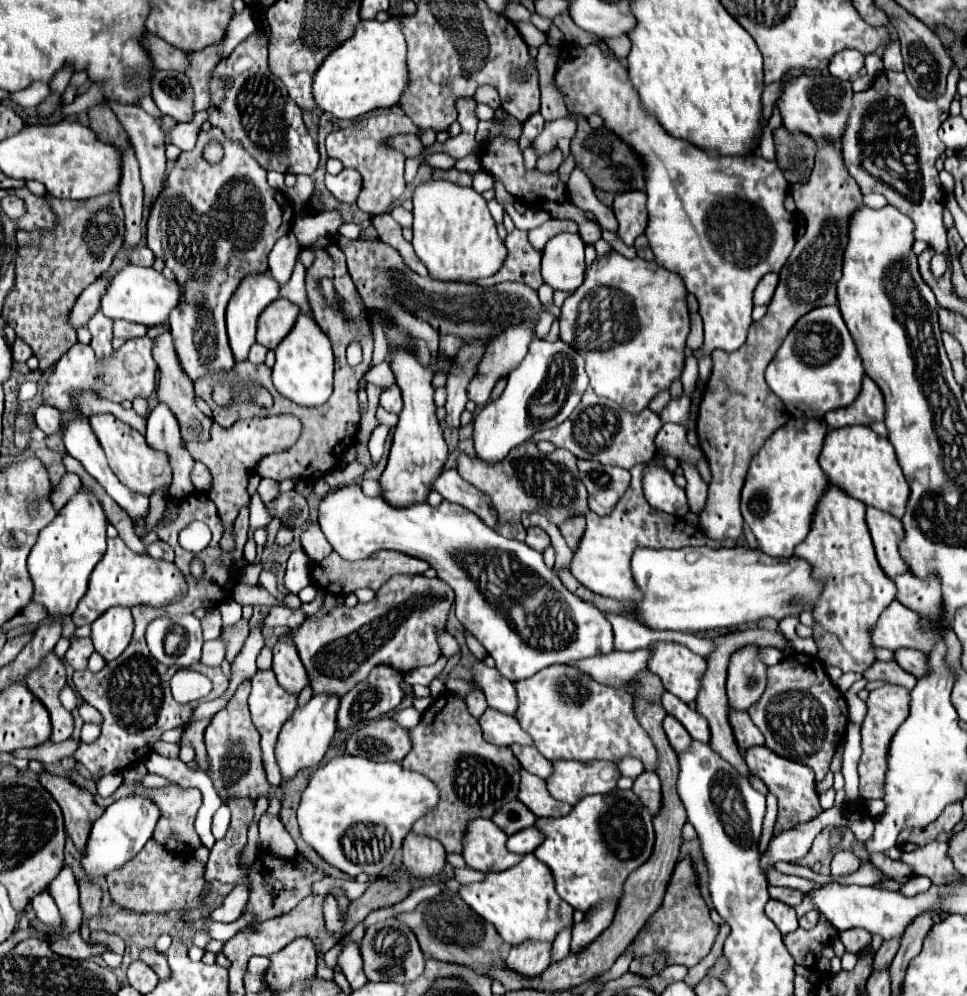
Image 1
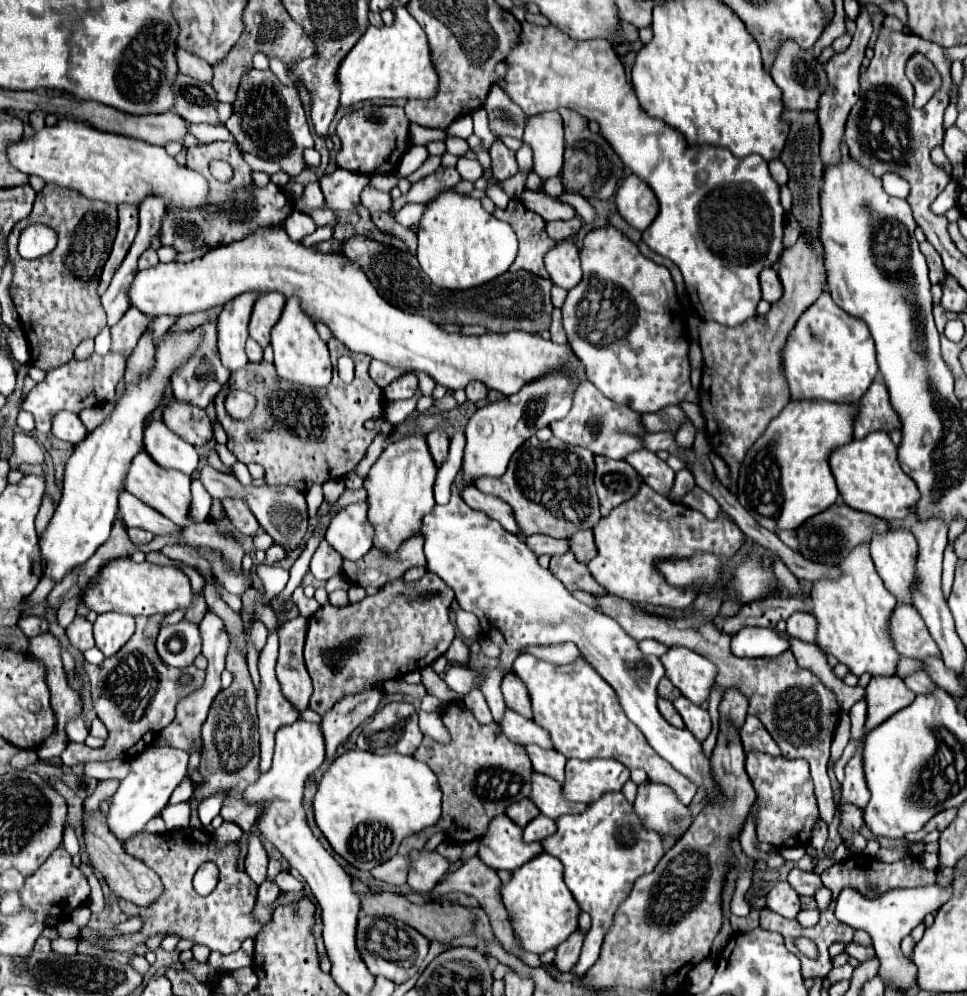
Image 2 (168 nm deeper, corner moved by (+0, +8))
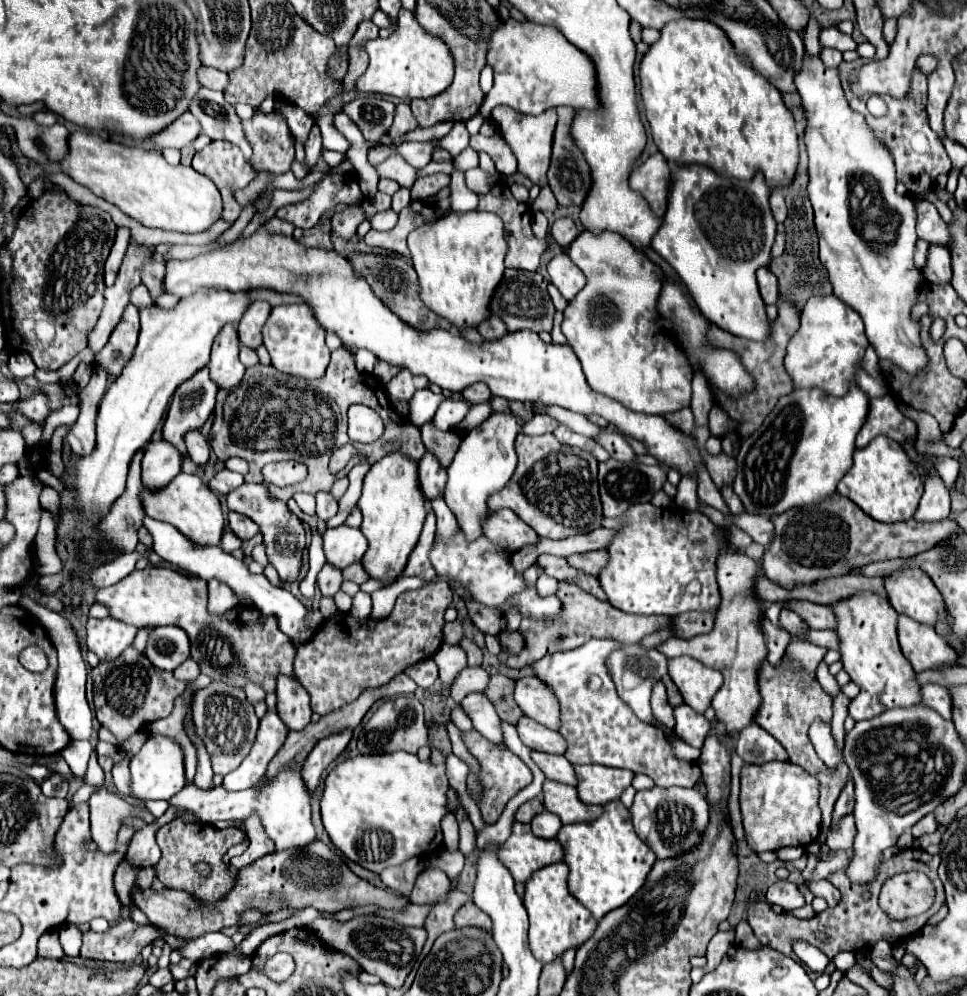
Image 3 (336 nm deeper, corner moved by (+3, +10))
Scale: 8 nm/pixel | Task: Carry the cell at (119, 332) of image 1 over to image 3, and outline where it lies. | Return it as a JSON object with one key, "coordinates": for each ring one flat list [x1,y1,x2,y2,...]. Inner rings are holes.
{"coordinates":[[130,303,112,331,108,343,104,349,96,355,96,365,104,367,104,371,112,377,118,377,124,363,132,357,132,351,136,349,136,339,138,339,138,329,140,329,140,319,138,319,138,309]]}

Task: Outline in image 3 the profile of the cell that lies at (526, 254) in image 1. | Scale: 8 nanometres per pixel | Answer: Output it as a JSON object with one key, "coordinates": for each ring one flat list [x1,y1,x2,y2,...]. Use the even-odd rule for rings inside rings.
{"coordinates":[[496,183,486,195,478,195,480,203,478,203,478,211,492,211,498,213,498,217,504,223,504,237,508,243,508,253,506,253,506,267,512,269,524,269,524,271,538,271,540,265,540,257,542,253,548,249,548,241,546,239,536,239,532,235,532,209,526,203,518,203,508,185,506,183]]}

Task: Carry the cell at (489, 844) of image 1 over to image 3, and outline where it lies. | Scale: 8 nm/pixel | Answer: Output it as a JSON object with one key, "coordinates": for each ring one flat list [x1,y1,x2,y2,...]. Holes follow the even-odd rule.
{"coordinates":[[514,823,510,839,500,845,498,853,512,877,522,883,526,883,536,869,564,861,560,843,532,835,530,825,524,823]]}

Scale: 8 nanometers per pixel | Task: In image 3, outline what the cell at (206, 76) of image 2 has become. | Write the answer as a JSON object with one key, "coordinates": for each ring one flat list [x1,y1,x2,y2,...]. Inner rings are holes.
{"coordinates":[[202,67,198,71,198,79,202,87,214,89,214,91,224,91,224,87,228,87,228,73,212,69,212,67]]}

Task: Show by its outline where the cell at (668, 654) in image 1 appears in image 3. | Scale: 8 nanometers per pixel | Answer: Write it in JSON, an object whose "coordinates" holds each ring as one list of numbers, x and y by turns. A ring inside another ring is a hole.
{"coordinates":[[688,655,670,659,668,671,672,681,680,689,684,703,690,705,696,713,704,713,710,707,712,697,722,687,720,671,706,667,704,663]]}

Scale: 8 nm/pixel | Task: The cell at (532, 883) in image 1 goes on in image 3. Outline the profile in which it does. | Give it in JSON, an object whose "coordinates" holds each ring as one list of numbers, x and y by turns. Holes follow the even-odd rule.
{"coordinates":[[552,863,538,869,526,883,524,907,530,917,530,951,542,965,556,961,556,957,560,957,566,949,578,949,592,937,598,925,598,921,592,919,592,913,570,895,566,879,568,865]]}

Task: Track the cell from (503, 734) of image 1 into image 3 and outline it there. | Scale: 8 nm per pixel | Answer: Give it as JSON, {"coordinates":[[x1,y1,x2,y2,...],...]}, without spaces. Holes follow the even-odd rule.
{"coordinates":[[522,717,516,725,518,735,522,739,524,745,528,745,534,751,544,751,544,753,556,753,556,755,564,755,566,753,566,739,558,733,552,731,540,723,536,723,534,719]]}

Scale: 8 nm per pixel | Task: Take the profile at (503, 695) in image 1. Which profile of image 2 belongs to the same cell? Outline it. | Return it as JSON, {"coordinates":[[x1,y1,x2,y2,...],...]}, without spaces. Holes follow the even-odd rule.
{"coordinates":[[507,673,503,683,501,683,501,691,503,691,503,699,505,705,509,709,513,709,515,713,531,719,531,705,529,705,529,697,527,697,527,689,523,685,523,681,515,675,515,673]]}

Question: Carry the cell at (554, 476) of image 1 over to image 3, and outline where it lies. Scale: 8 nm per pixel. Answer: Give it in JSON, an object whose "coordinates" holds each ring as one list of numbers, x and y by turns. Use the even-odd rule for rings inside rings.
{"coordinates":[[554,435,516,439,518,467,508,485,488,501,490,511,512,509,540,537,566,539,594,531,602,525,602,503,598,495,598,461,582,449,560,445]]}

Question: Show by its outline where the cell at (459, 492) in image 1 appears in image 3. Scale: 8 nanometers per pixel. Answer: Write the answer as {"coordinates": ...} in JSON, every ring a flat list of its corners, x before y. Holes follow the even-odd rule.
{"coordinates":[[510,509,490,513,490,517,484,523,484,535,492,539,492,543,504,543,504,547,508,547,508,551,512,553,516,553,516,549,520,547,536,543,538,539,536,531,522,523]]}

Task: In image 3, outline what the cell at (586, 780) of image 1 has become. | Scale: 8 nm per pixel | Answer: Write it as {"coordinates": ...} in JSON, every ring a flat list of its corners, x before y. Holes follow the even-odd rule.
{"coordinates":[[576,765,574,769,578,775,578,797,588,805,606,805,620,799,634,779,634,773,628,769,612,769,604,765]]}

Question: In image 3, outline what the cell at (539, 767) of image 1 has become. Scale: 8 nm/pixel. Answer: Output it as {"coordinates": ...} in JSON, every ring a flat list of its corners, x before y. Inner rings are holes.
{"coordinates":[[532,751,532,759,542,769,546,779,560,781,564,785,574,785,576,787,576,771,564,755,550,755,550,753]]}

